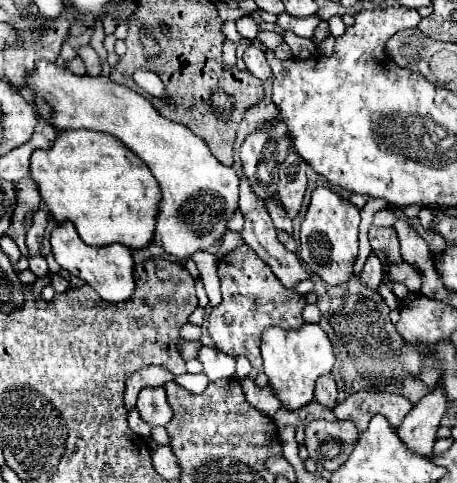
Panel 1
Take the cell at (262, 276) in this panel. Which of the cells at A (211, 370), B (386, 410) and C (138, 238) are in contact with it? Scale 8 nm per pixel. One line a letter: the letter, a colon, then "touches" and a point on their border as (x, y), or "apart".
A: touches (223, 352)
B: apart
C: apart

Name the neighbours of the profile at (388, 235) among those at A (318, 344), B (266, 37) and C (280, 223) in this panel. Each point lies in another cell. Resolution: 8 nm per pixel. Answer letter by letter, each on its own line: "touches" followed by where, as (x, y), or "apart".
A: apart
B: apart
C: apart

